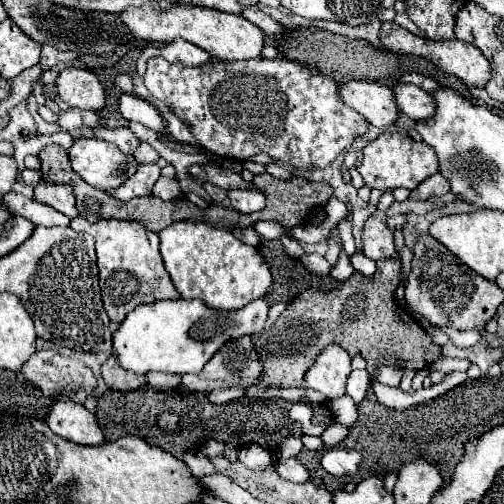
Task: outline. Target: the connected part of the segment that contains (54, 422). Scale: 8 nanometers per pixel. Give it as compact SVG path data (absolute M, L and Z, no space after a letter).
M56 401L46 419L48 427L62 439L68 439L78 445L100 445L104 435L98 427L96 415L90 413L84 405L74 405L72 401Z

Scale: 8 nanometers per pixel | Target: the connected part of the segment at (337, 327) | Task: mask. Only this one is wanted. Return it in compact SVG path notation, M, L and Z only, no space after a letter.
M262 239L258 251L270 265L274 277L264 301L274 305L280 301L288 303L292 297L294 299L270 327L254 337L254 347L258 349L264 365L262 377L254 383L256 387L302 387L306 369L316 361L318 353L332 343L342 345L352 357L364 357L374 381L378 369L384 365L420 371L440 359L440 345L434 345L418 321L394 299L394 289L400 285L398 257L378 261L378 269L368 281L364 275L352 275L336 289L326 291L326 279L308 273L298 259L288 257L280 241Z

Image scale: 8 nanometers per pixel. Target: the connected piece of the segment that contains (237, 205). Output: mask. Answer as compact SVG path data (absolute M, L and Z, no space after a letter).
M232 189L228 191L230 205L240 213L254 213L264 209L264 193L254 189Z

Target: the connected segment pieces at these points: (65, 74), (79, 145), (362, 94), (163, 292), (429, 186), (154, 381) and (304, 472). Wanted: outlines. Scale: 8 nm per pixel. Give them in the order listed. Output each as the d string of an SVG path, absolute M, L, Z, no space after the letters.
M66 67L58 73L56 79L58 95L68 107L76 109L94 109L104 107L104 87L98 77L88 69Z
M78 139L68 149L72 169L92 187L110 191L134 175L138 163L124 155L114 143L100 139Z
M350 81L340 85L340 95L348 107L356 109L374 127L388 129L400 115L392 87L370 81Z
M78 216L72 219L70 227L75 231L84 231L94 237L96 241L96 257L100 269L100 289L104 299L104 309L110 321L122 323L130 311L138 305L154 303L160 299L178 299L180 293L176 291L168 271L164 269L160 251L158 251L158 235L150 229L142 227L136 221L120 221L108 219L98 223L88 223Z
M436 173L436 175L430 175L426 181L422 181L416 189L412 189L410 191L410 199L424 201L424 199L430 199L430 197L446 195L448 191L450 191L450 185L448 185L446 177L442 177L440 173Z
M150 371L150 373L146 373L146 381L156 391L168 391L168 389L180 387L180 375L166 375L166 373Z
M296 457L278 461L278 463L276 463L276 471L278 471L278 475L280 475L282 479L292 481L292 483L308 483L308 481L310 481L308 469L306 469Z

